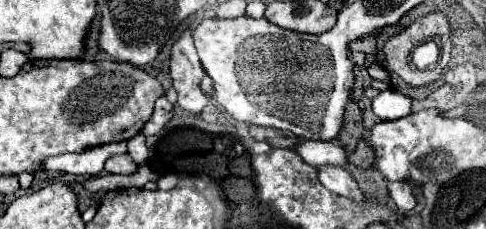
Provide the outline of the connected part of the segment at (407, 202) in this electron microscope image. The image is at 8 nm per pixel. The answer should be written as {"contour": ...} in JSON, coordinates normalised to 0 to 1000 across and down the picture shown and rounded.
{"contour":[[[821,790],[800,799],[800,860],[821,904],[821,921],[846,921],[854,904],[854,860],[842,799],[821,799]]]}

